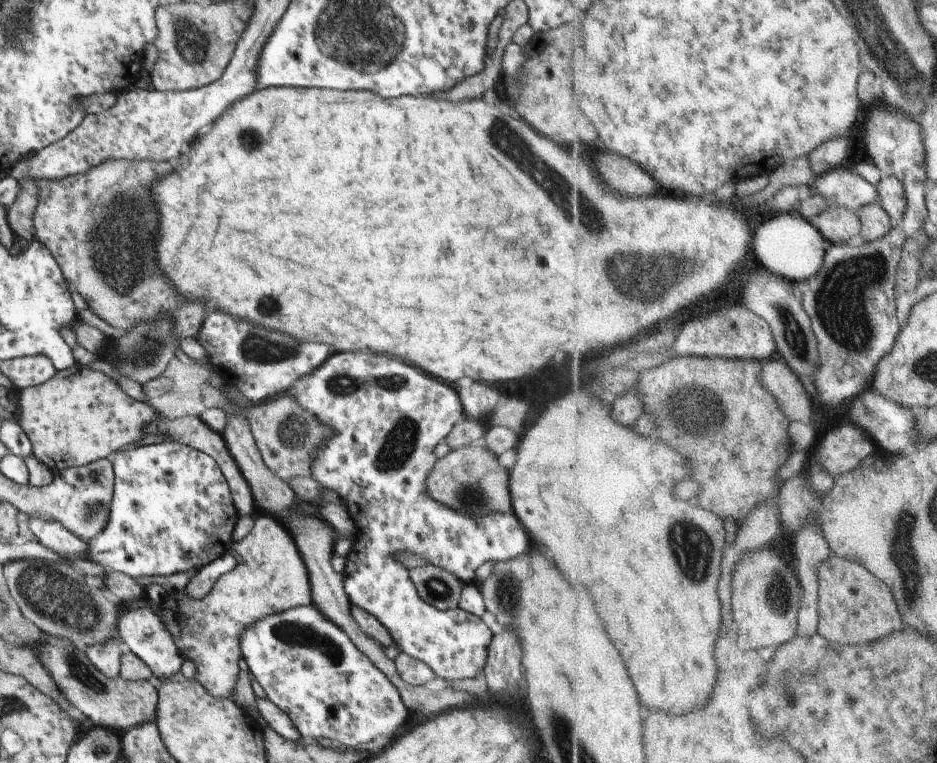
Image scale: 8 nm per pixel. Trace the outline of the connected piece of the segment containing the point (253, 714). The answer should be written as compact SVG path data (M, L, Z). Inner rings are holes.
M263 512L255 514L253 526L247 536L237 540L237 542L232 541L230 550L239 558L237 564L229 572L218 576L215 579L215 584L212 584L209 592L204 597L193 600L184 593L184 590L174 592L163 598L163 602L159 606L153 605L154 611L167 627L183 660L187 659L195 663L193 678L204 690L212 697L223 697L233 701L239 708L243 708L249 714L249 717L257 721L260 726L267 727L255 706L243 705L234 698L234 680L239 670L237 660L241 658L238 640L240 634L246 631L250 624L255 624L264 616L275 615L278 612L312 602L307 569L299 551L296 549L291 534L288 533L285 526Z

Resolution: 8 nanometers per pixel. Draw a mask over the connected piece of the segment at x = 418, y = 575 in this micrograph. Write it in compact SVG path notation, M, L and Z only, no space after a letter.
M429 563L408 570L421 600L439 610L458 606L462 582L442 568Z

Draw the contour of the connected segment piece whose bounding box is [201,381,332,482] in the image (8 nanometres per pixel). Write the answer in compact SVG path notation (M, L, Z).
M205 381L201 394L204 407L217 407L227 415L241 416L246 420L263 464L284 482L291 477L310 476L308 468L310 460L316 455L316 446L332 433L330 427L325 427L317 417L311 416L311 413L303 409L289 394L279 394L274 399L255 403L249 408L229 402L222 391Z

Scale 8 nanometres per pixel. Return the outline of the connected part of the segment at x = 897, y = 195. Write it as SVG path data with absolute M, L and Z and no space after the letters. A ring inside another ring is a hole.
M883 175L876 189L879 204L890 216L892 226L899 226L908 205L906 188L903 186L903 182L898 178Z

